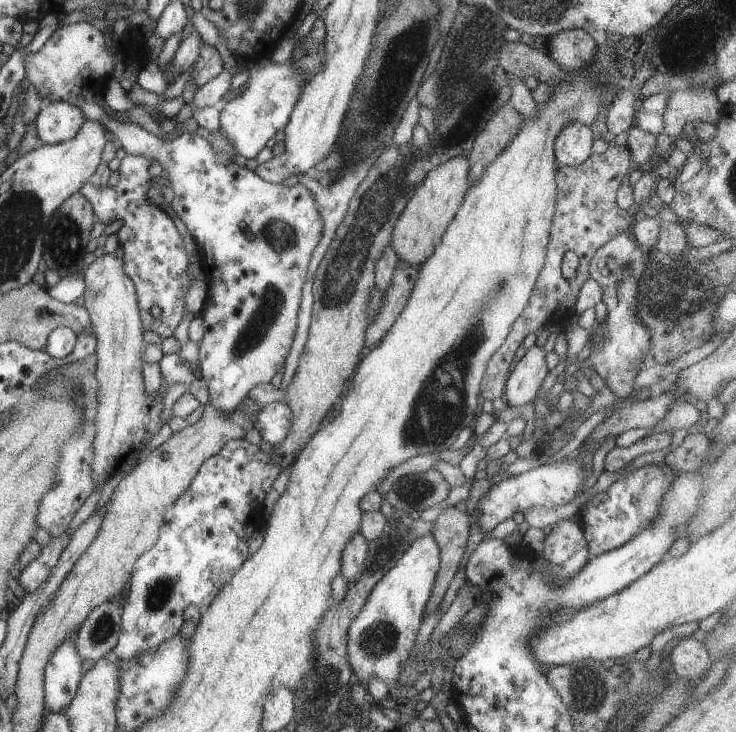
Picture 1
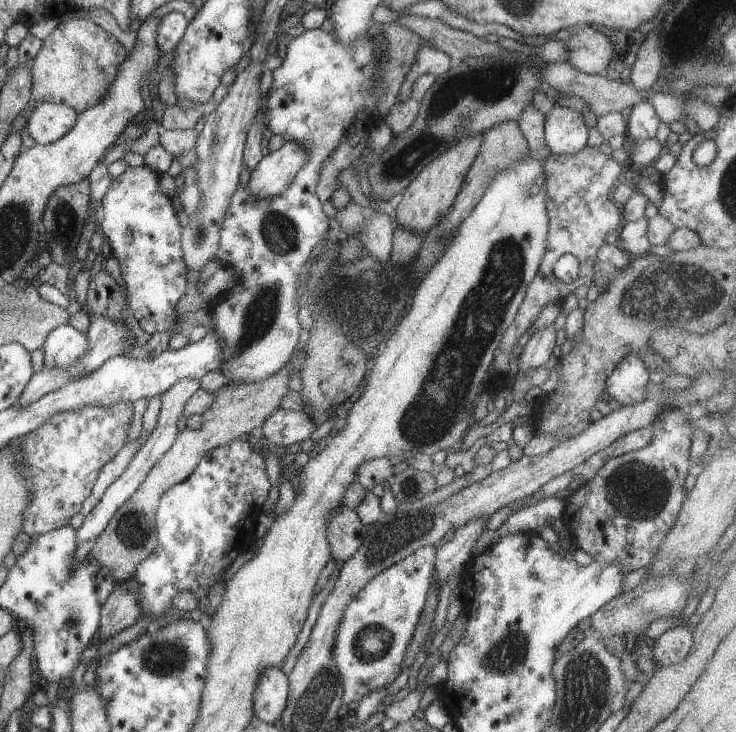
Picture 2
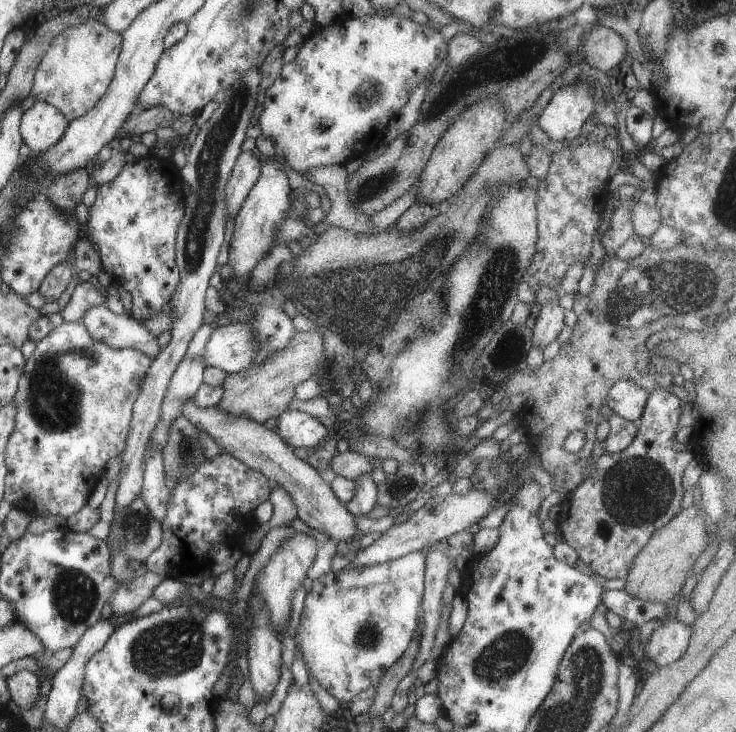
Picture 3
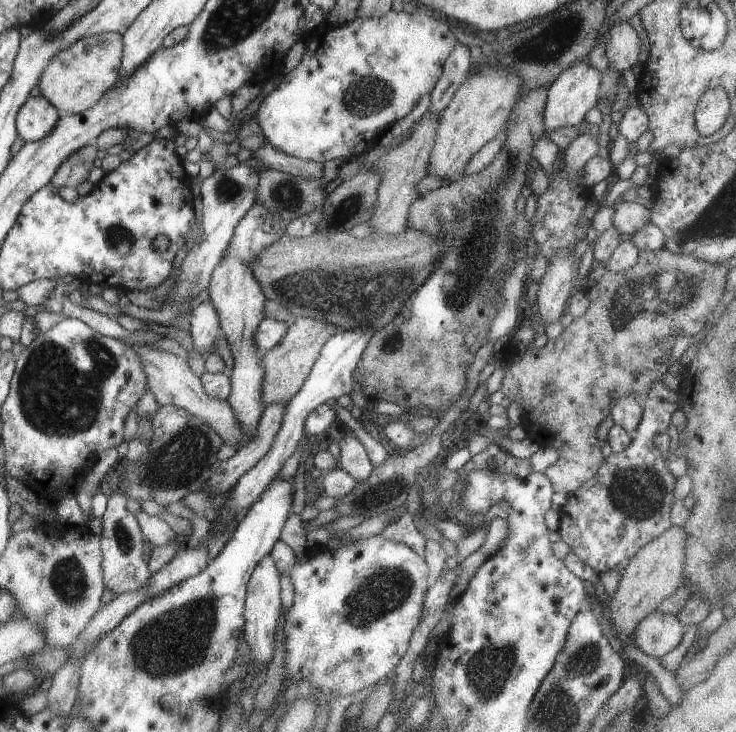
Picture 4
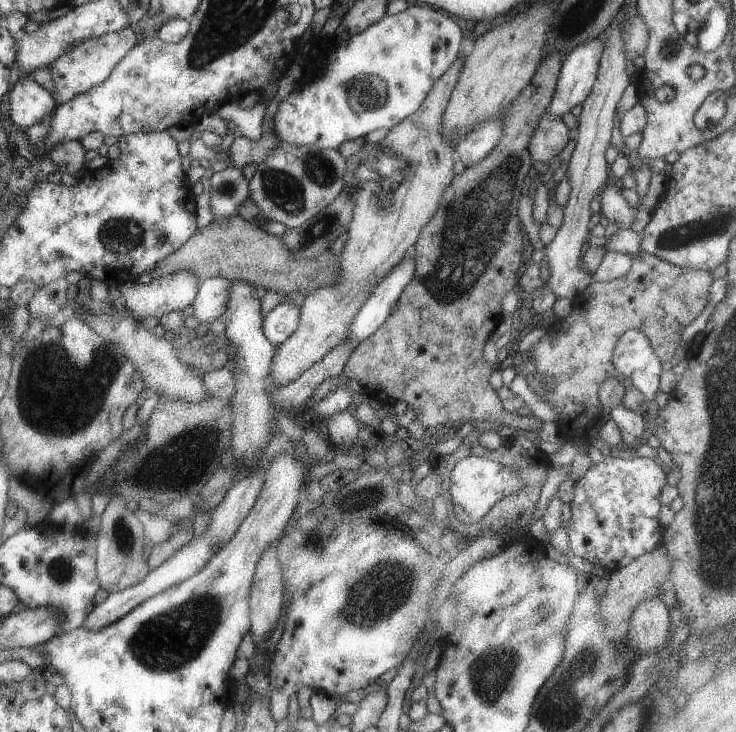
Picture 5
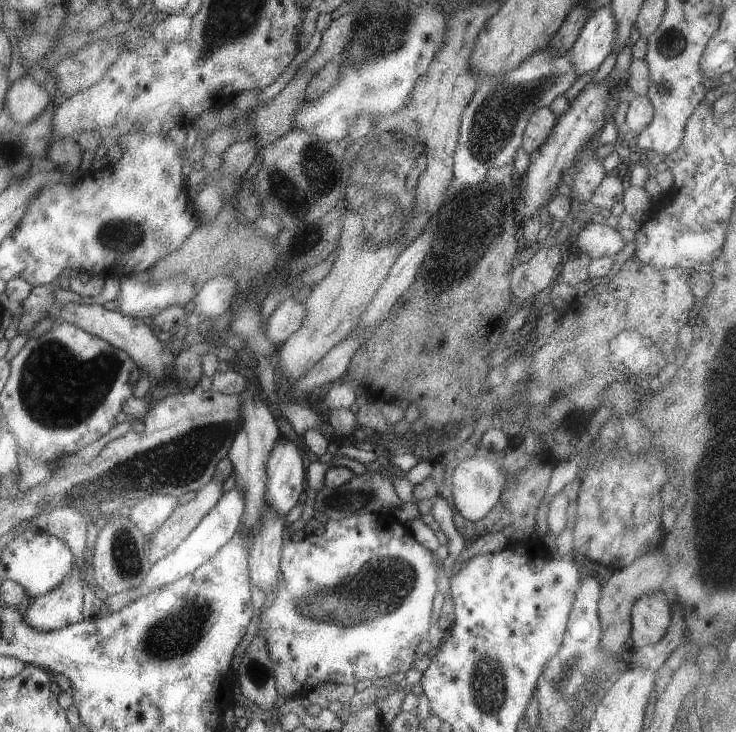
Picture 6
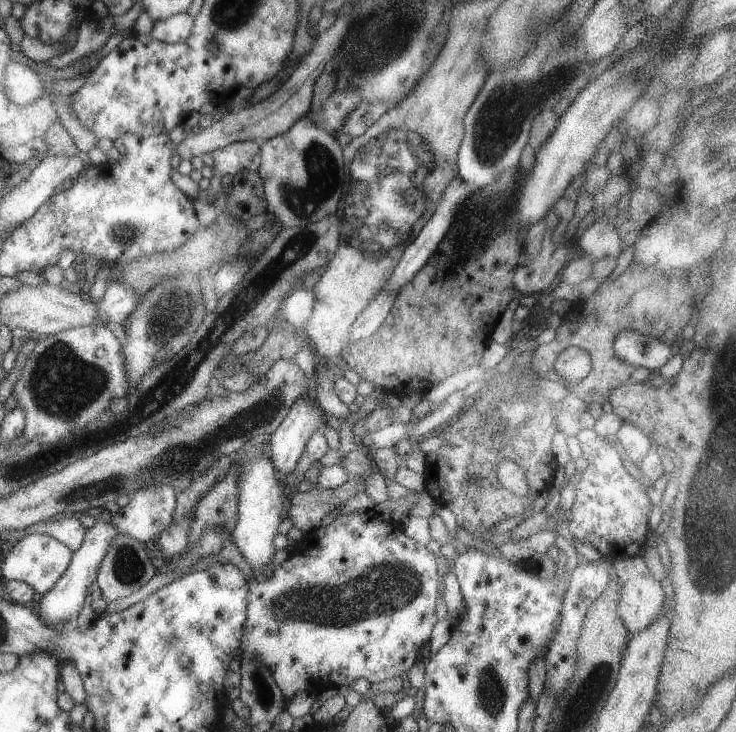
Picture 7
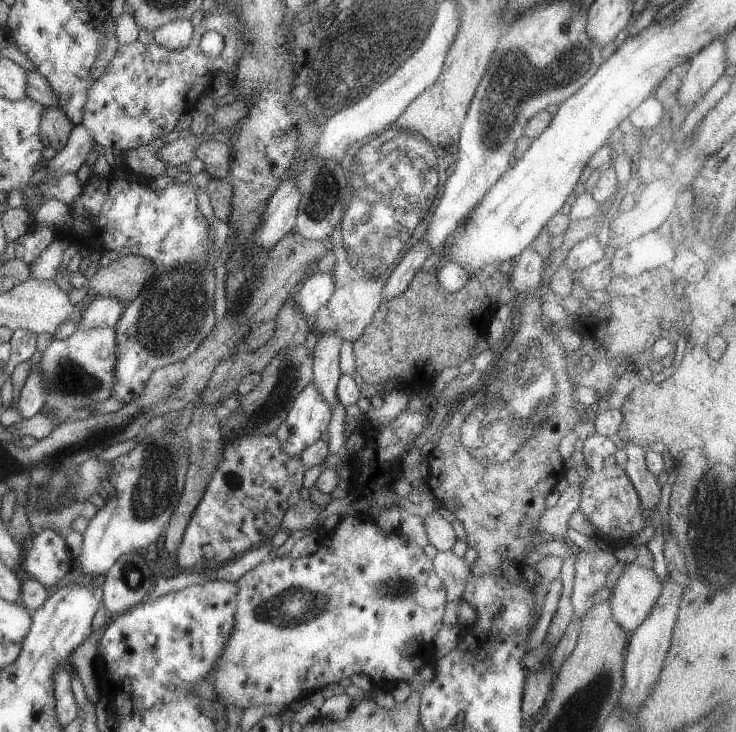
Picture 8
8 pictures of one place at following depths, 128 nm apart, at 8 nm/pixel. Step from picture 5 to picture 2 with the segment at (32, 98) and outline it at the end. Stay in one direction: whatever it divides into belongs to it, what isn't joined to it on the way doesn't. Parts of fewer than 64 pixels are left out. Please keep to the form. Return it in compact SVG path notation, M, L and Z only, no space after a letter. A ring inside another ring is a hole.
M41 103L29 115L22 129L25 139L32 144L49 144L67 134L77 118L67 106Z

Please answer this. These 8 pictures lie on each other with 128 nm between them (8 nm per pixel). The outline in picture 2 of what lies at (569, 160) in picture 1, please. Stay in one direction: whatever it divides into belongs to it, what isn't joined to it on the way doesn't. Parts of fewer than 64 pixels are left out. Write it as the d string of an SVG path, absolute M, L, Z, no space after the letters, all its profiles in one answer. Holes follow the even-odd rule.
M556 104L552 106L543 116L544 140L549 152L557 156L577 154L586 145L587 140L588 127L581 112Z

